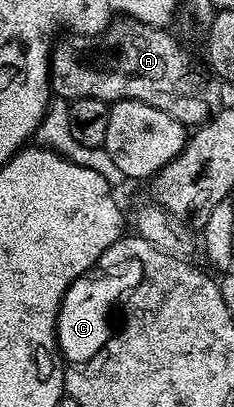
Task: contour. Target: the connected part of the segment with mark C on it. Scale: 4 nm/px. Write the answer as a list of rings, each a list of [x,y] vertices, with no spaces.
[[[114,266],[108,267],[107,272],[100,276],[88,274],[79,276],[71,283],[69,290],[63,295],[63,301],[59,307],[59,321],[55,323],[55,337],[59,343],[59,354],[68,365],[78,366],[87,364],[89,358],[93,358],[102,350],[113,335],[113,324],[111,328],[111,311],[122,305],[130,296],[131,291],[143,280],[143,272],[118,272]]]

